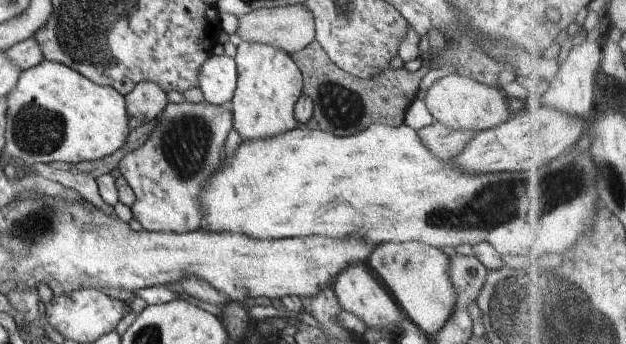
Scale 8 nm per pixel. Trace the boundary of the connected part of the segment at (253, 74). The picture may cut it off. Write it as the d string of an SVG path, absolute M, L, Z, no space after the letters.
M241 42L234 56L237 88L232 98L233 128L244 142L274 138L300 125L294 118L295 106L303 96L303 77L291 54L282 48Z

